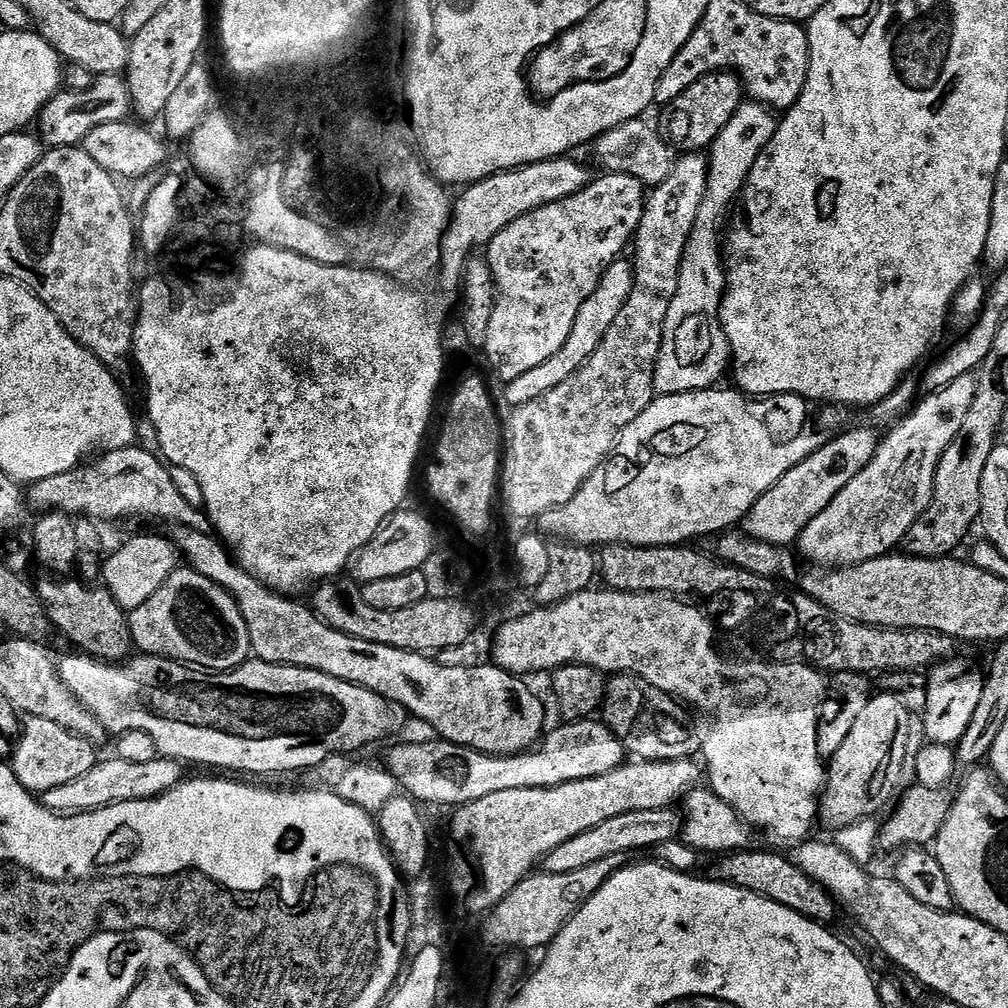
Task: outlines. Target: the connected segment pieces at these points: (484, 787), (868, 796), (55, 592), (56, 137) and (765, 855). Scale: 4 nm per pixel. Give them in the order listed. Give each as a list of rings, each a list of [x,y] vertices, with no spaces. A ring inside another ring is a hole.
[[[580,719],[564,722],[561,725],[561,728],[556,728],[553,732],[551,729],[531,750],[520,752],[517,756],[488,756],[485,752],[479,752],[461,744],[452,744],[450,741],[442,739],[421,745],[396,742],[396,745],[388,752],[386,769],[395,778],[397,785],[417,805],[445,804],[449,810],[452,810],[462,804],[472,804],[478,798],[486,798],[486,794],[498,794],[498,790],[557,788],[566,782],[578,782],[586,778],[596,778],[602,774],[610,774],[610,770],[619,768],[621,764],[625,763],[624,741],[619,740],[616,733],[611,732],[608,725],[599,719]]]
[[[885,690],[880,694],[881,696],[873,695],[866,702],[862,714],[858,714],[854,721],[846,742],[842,742],[838,754],[834,754],[827,765],[818,816],[832,830],[875,817],[875,812],[884,804],[888,788],[901,783],[906,758],[906,738],[910,734],[910,709],[899,696]]]
[[[44,578],[41,584],[35,585],[37,596],[44,604],[44,611],[48,614],[49,625],[56,628],[72,644],[77,644],[81,653],[95,656],[101,662],[120,662],[133,651],[132,632],[128,629],[128,616],[125,609],[115,600],[103,586],[93,586],[80,578]]]
[[[123,75],[97,76],[90,90],[81,92],[57,92],[56,97],[40,111],[34,121],[35,131],[41,145],[48,148],[71,148],[83,145],[86,134],[94,126],[106,126],[110,122],[124,122],[132,112],[132,101],[128,95],[128,81]]]
[[[749,846],[731,854],[723,855],[710,872],[711,879],[722,884],[733,884],[742,890],[750,890],[762,898],[770,898],[770,902],[778,902],[817,924],[831,925],[836,916],[838,905],[836,899],[825,890],[814,878],[802,874],[795,859],[779,856],[776,852],[767,852],[764,848]]]

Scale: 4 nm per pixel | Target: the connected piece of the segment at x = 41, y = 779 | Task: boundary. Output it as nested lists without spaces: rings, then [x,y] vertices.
[[[33,716],[25,719],[19,729],[10,765],[27,792],[43,794],[54,790],[54,786],[66,786],[66,782],[74,782],[74,778],[82,778],[82,774],[94,770],[98,755],[92,748],[95,748],[93,741],[76,736],[54,722],[46,722],[46,718]]]

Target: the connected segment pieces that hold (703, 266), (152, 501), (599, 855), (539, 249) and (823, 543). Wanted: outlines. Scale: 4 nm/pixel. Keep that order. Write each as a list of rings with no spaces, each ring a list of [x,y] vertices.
[[[755,102],[741,103],[739,110],[722,126],[722,134],[710,146],[708,158],[708,181],[706,194],[702,198],[702,206],[698,206],[698,218],[694,218],[694,230],[690,230],[690,238],[686,242],[684,257],[680,263],[678,274],[678,290],[674,290],[674,298],[670,302],[670,310],[666,310],[666,322],[662,330],[662,346],[658,354],[658,362],[654,370],[654,392],[656,396],[670,394],[686,394],[702,392],[705,388],[719,385],[720,375],[730,368],[728,339],[724,327],[720,324],[720,303],[724,300],[724,258],[722,255],[722,237],[726,232],[726,221],[730,209],[737,203],[744,183],[748,180],[750,170],[758,158],[758,154],[774,138],[778,123],[773,109]]]
[[[140,447],[114,448],[96,458],[101,460],[93,459],[87,466],[75,468],[66,474],[54,474],[54,478],[42,478],[42,482],[27,489],[27,503],[29,500],[40,514],[63,512],[65,516],[91,518],[96,522],[161,520],[176,528],[211,533],[213,526],[207,512],[190,506],[190,502],[178,494],[169,465],[155,451],[147,452]]]
[[[679,807],[659,808],[658,810],[638,810],[617,814],[602,826],[594,826],[562,846],[554,846],[550,854],[542,861],[543,871],[550,874],[570,874],[570,870],[582,870],[582,866],[591,866],[593,862],[602,862],[602,858],[611,856],[627,857],[628,852],[640,852],[643,848],[655,850],[662,842],[681,839],[684,831],[684,818]]]
[[[614,172],[603,175],[597,175],[592,183],[585,186],[578,194],[570,194],[570,198],[550,202],[546,206],[542,206],[538,210],[510,222],[510,226],[506,226],[506,230],[502,230],[486,245],[486,261],[493,274],[493,282],[496,285],[496,305],[493,308],[493,317],[490,318],[489,329],[486,331],[485,346],[482,352],[484,356],[488,355],[488,360],[492,363],[493,370],[501,376],[501,381],[507,382],[519,378],[521,374],[526,374],[526,370],[534,370],[534,366],[542,366],[542,362],[546,362],[546,358],[550,358],[554,354],[558,354],[558,350],[562,350],[566,338],[570,338],[570,330],[574,330],[574,318],[578,318],[578,310],[582,310],[582,302],[586,302],[586,298],[590,298],[590,294],[594,294],[604,271],[623,253],[620,251],[627,244],[629,247],[633,243],[644,213],[645,184],[639,181],[638,178],[631,177],[630,174]]]
[[[962,374],[962,378],[954,378],[950,386],[927,393],[921,404],[919,401],[899,423],[892,426],[897,428],[890,429],[888,436],[886,432],[874,458],[870,458],[870,464],[860,474],[850,478],[850,482],[846,482],[834,502],[830,502],[830,506],[826,506],[826,510],[822,510],[822,514],[818,514],[818,518],[814,518],[814,522],[810,522],[806,530],[802,530],[798,552],[805,561],[812,560],[808,562],[829,570],[849,568],[862,562],[870,562],[879,556],[887,556],[893,550],[899,549],[896,548],[899,544],[901,547],[905,543],[909,530],[915,526],[916,520],[926,511],[932,500],[936,467],[946,446],[954,442],[954,434],[958,434],[966,414],[970,412],[970,405],[974,402],[976,393],[976,381],[975,375]]]

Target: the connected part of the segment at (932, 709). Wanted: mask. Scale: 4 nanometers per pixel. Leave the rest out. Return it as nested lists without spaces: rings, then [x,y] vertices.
[[[945,658],[927,673],[928,689],[922,709],[922,732],[934,744],[959,744],[962,734],[966,734],[966,726],[970,726],[970,718],[974,718],[974,710],[978,708],[984,689],[985,673],[979,672],[968,660],[956,659]]]

